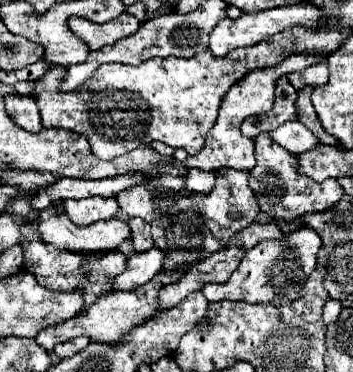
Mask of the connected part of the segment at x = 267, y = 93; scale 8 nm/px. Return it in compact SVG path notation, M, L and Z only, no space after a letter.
M292 55L292 57L284 59L282 63L278 63L274 67L256 69L256 71L248 73L240 83L232 85L232 89L226 93L226 97L224 97L224 101L220 105L220 113L218 113L216 125L206 135L204 149L198 155L188 157L184 161L184 165L186 167L198 167L202 171L214 171L214 169L224 169L224 167L250 171L254 167L254 163L256 163L256 159L254 159L254 141L242 135L242 131L240 131L242 121L246 117L250 117L250 115L260 115L260 113L272 109L272 103L274 103L275 99L274 83L282 75L288 75L288 73L294 73L294 71L302 71L304 67L312 65L312 63L320 61L320 59L322 59L320 55Z

